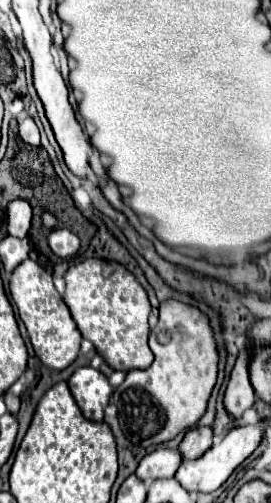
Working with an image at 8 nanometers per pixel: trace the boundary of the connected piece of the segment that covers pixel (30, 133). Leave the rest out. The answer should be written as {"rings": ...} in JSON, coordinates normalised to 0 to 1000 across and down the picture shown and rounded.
{"rings":[[[100,233],[92,241],[70,245],[70,268],[77,268],[77,276],[85,276],[100,288],[144,292],[144,256],[137,256],[137,249],[122,245],[114,233]]]}

